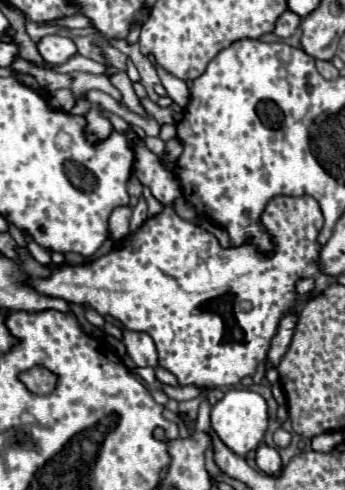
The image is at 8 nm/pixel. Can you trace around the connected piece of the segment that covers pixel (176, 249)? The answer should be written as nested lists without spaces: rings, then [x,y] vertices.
[[[274,197],[260,215],[264,231],[272,239],[272,251],[260,253],[254,243],[222,247],[218,239],[194,221],[180,219],[166,205],[158,215],[146,219],[142,227],[122,239],[120,249],[96,259],[88,267],[64,267],[48,279],[30,279],[30,285],[42,295],[60,297],[78,305],[88,303],[100,315],[112,315],[130,331],[148,333],[158,349],[158,365],[174,373],[180,385],[204,389],[238,385],[244,377],[256,373],[258,363],[266,359],[270,341],[278,331],[280,319],[292,313],[298,293],[296,281],[316,277],[320,271],[318,233],[322,229],[322,211],[312,197]]]

